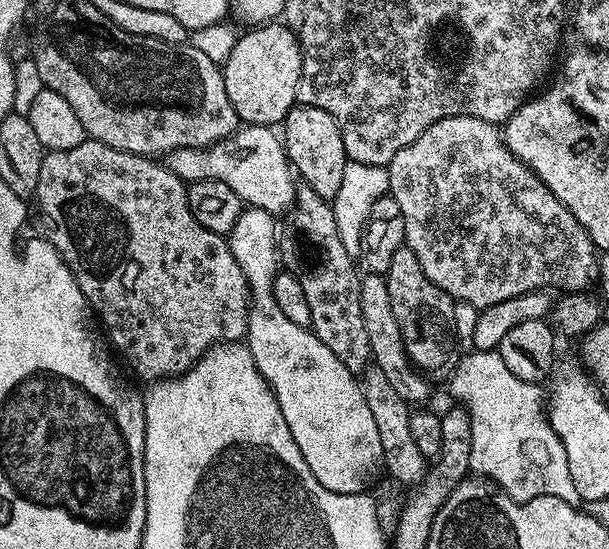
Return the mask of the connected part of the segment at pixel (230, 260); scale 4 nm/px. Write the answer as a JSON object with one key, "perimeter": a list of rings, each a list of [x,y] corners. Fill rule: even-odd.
{"perimeter":[[[85,138],[81,144],[70,150],[45,151],[42,158],[42,170],[38,174],[38,186],[34,197],[34,212],[40,215],[40,228],[43,239],[56,248],[56,253],[66,262],[68,269],[74,274],[82,294],[88,300],[88,306],[98,317],[99,323],[104,323],[103,331],[108,331],[107,339],[111,347],[116,348],[128,359],[128,364],[147,382],[167,380],[173,376],[182,376],[192,369],[197,360],[201,360],[204,353],[215,348],[218,344],[240,342],[248,334],[248,310],[250,297],[246,274],[242,274],[242,266],[234,258],[227,239],[217,232],[206,230],[198,218],[190,212],[188,190],[185,181],[175,176],[163,163],[146,156],[135,156],[122,150],[114,150],[114,146],[106,146],[102,142]]]}

